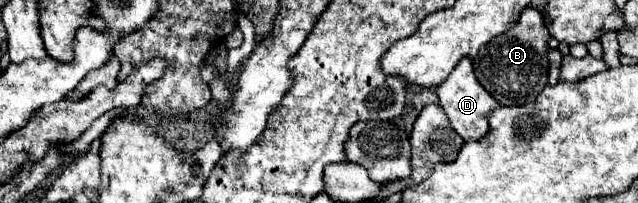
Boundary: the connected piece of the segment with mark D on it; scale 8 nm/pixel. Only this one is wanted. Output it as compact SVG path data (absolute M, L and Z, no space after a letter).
M463 57L455 69L451 71L451 75L437 87L437 95L439 95L439 105L445 109L451 127L465 139L465 141L481 141L487 133L489 133L489 121L487 117L491 115L491 111L495 107L499 107L499 103L495 101L495 97L491 97L491 93L487 93L483 89L483 85L475 79L473 73L473 65L471 59Z

